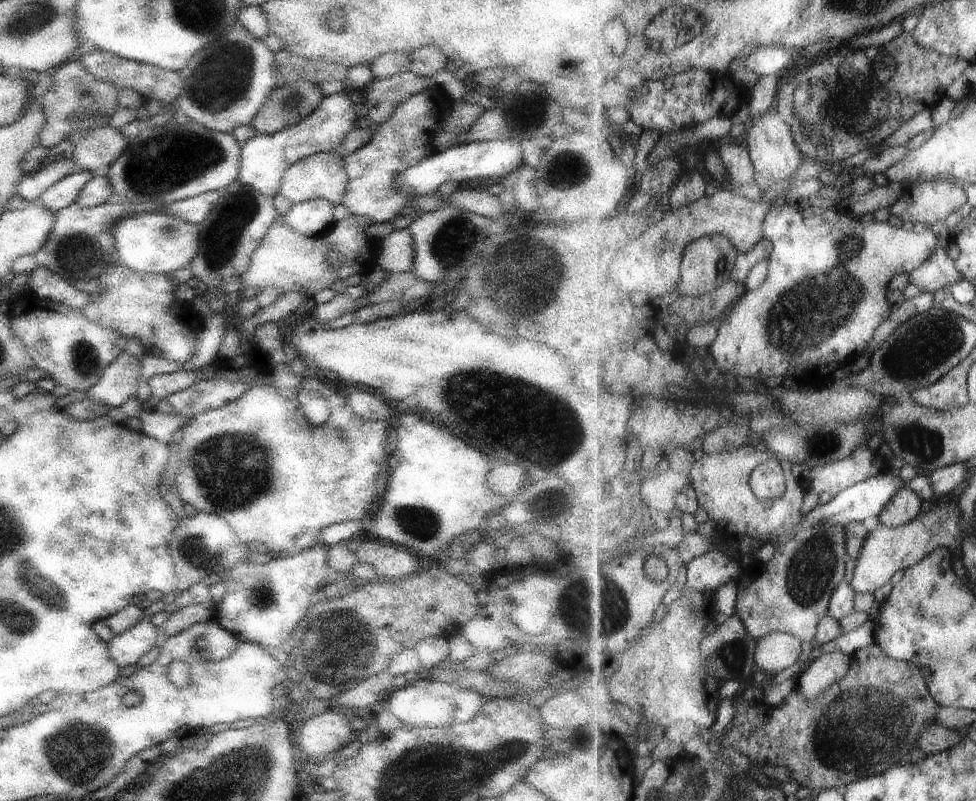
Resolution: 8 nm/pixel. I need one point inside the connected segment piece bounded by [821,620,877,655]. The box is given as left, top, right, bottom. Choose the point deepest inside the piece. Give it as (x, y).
(851, 642)

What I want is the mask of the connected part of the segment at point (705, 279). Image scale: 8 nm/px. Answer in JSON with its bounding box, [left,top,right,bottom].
[680,234,740,298]

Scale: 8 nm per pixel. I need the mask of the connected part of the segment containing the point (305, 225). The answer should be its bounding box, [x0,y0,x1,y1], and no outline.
[286,199,334,237]

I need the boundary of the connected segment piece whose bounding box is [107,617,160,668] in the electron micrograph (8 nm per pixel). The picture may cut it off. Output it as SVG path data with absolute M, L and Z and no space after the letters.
M149 617L142 619L134 628L124 634L114 635L114 640L107 642L110 656L120 668L136 664L156 646L159 630Z

